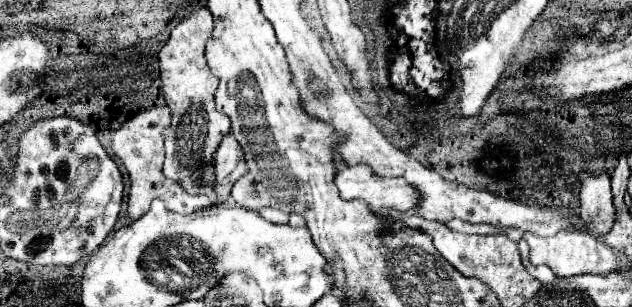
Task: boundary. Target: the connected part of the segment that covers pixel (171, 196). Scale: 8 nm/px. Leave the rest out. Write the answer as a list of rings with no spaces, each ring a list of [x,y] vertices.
[[[152,107],[138,111],[130,115],[118,131],[114,131],[112,151],[114,155],[124,163],[128,175],[130,175],[130,205],[128,205],[128,217],[130,221],[140,219],[144,213],[148,213],[150,203],[154,199],[162,199],[166,203],[168,211],[174,213],[192,213],[198,209],[204,209],[210,205],[208,197],[196,197],[188,195],[176,181],[170,181],[162,175],[162,153],[164,153],[164,137],[162,131],[168,127],[170,113],[168,107]]]

